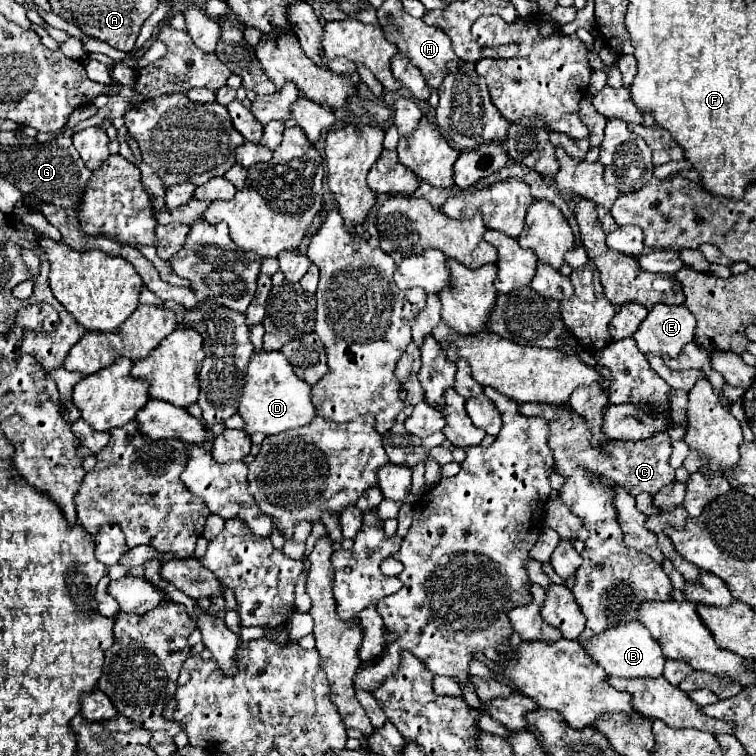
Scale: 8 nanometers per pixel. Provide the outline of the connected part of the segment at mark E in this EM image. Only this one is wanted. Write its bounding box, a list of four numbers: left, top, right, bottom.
[633,305,695,357]

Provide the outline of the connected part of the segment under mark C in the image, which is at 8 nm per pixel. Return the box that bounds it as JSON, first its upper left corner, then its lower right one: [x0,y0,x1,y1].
[521,403,675,643]

